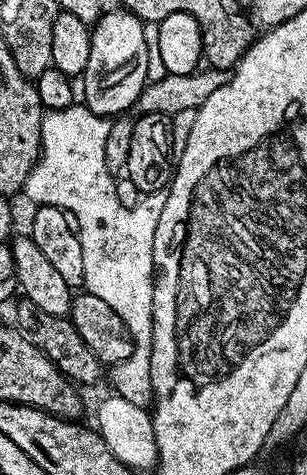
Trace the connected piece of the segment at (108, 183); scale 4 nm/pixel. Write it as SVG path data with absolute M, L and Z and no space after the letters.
M75 102L67 108L52 108L42 114L42 150L34 169L28 174L24 196L31 200L31 205L56 206L69 212L78 230L78 237L84 250L84 288L96 294L103 302L108 302L116 314L120 314L120 322L128 326L128 334L132 338L132 354L124 358L124 362L113 365L108 372L113 395L119 396L133 405L149 409L154 403L154 387L152 386L152 330L154 329L154 239L156 238L156 222L160 222L160 210L164 210L167 202L165 191L145 193L134 209L120 206L116 198L115 177L104 158L104 150L108 142L108 130L111 121L105 116L92 114L85 103Z

